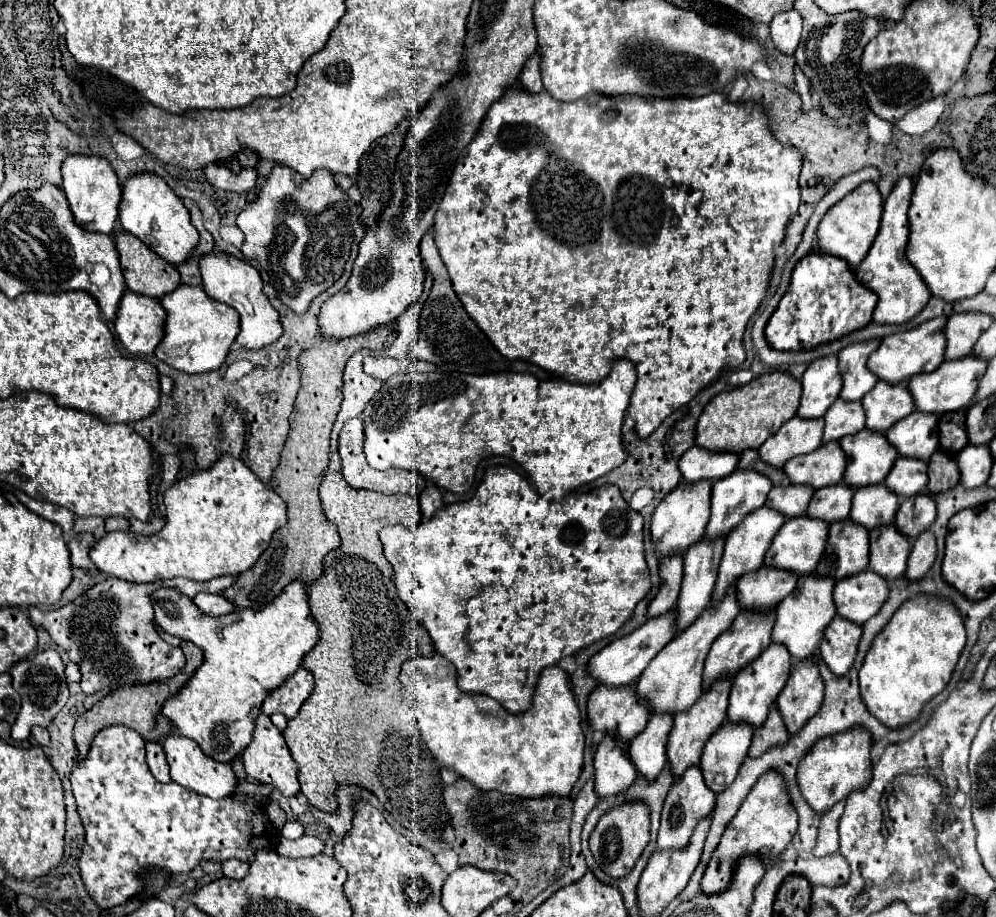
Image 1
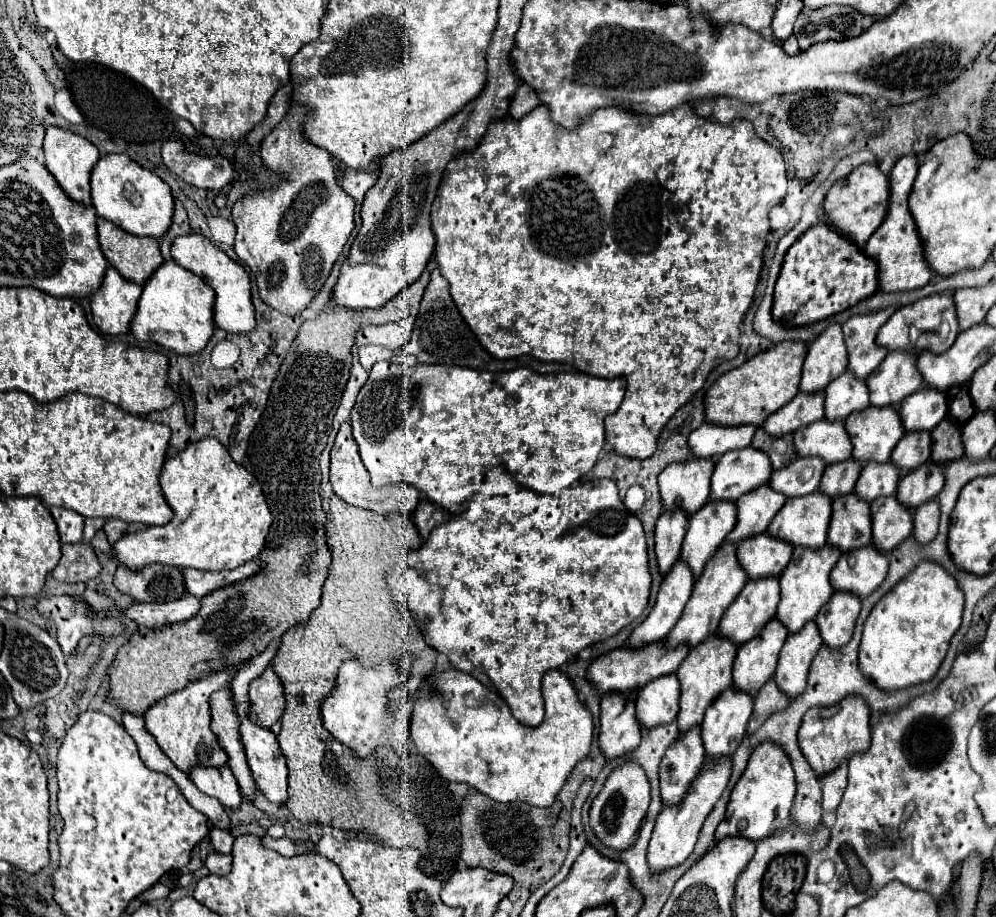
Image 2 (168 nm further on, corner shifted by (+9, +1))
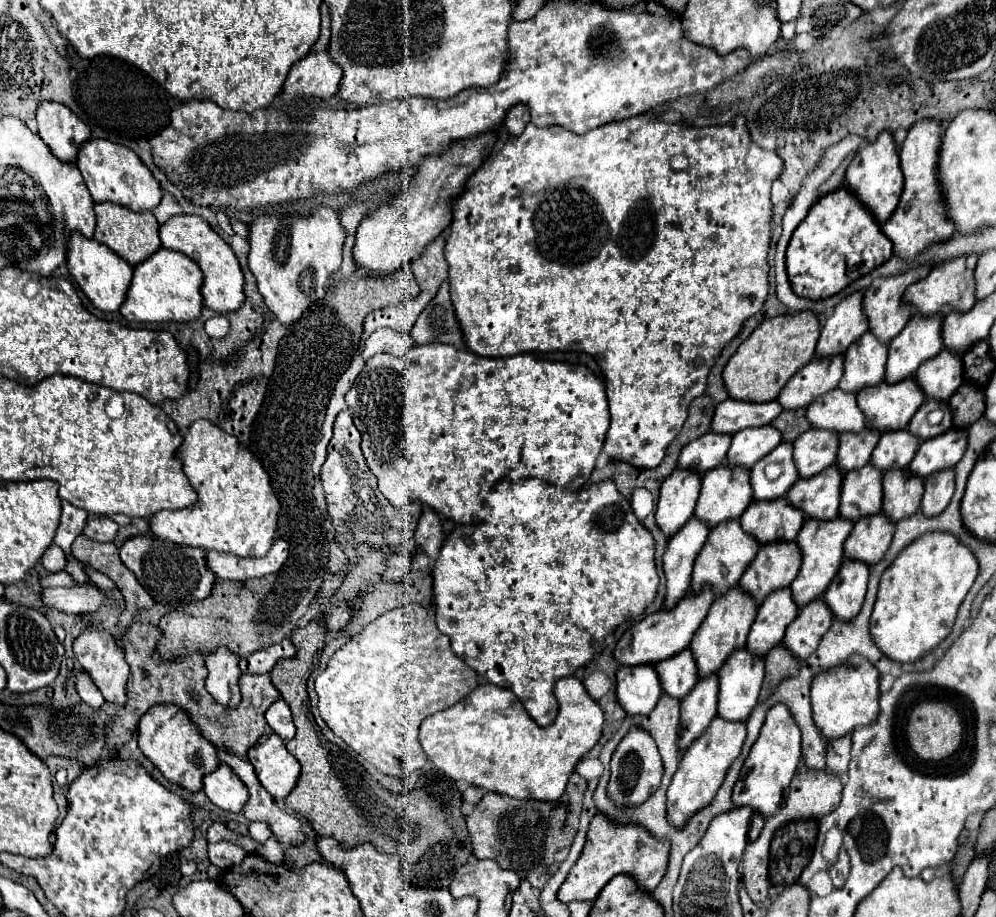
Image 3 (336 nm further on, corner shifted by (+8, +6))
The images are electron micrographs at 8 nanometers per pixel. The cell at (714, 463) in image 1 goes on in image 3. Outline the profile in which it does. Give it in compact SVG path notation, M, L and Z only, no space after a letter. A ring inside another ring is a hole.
M726 398L718 404L714 418L712 418L712 430L722 434L736 434L750 426L764 426L770 424L782 408L778 408L778 402L772 400L770 404L752 404L744 400Z

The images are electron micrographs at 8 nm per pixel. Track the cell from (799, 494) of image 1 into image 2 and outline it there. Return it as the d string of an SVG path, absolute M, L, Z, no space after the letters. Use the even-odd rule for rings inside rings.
M797 457L789 467L773 471L769 487L787 499L809 495L817 489L825 463L817 457Z

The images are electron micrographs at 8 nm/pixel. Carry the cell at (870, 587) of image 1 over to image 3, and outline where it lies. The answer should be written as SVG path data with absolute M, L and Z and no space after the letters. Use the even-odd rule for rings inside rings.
M882 512L878 516L866 516L866 520L858 520L844 544L844 556L862 560L868 566L880 562L892 542L894 528L896 524L890 524Z

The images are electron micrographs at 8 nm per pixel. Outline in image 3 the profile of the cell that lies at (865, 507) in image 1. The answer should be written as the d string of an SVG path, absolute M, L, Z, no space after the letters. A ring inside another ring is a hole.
M886 432L880 438L878 446L872 452L872 464L880 470L890 468L906 468L914 458L916 448L920 446L918 436L910 436L910 432Z

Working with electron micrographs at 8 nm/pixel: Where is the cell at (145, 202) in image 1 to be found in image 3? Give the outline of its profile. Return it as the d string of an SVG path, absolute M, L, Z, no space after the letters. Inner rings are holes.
M102 138L88 140L78 150L76 168L82 172L84 184L94 202L114 202L130 210L154 210L160 204L160 184L156 182L152 172L142 164L142 160L122 144L114 144Z

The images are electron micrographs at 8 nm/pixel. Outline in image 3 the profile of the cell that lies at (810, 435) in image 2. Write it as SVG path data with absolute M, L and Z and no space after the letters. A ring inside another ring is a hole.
M826 392L818 402L810 404L806 412L812 428L826 428L836 432L860 432L864 428L862 410L856 404L856 396L846 396L844 392Z

